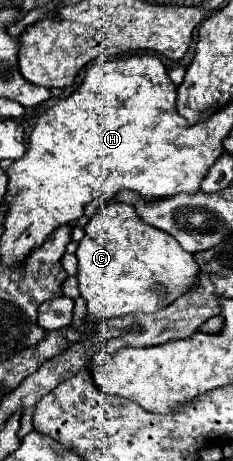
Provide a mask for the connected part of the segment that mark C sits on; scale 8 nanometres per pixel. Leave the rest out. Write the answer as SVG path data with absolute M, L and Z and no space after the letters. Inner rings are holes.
M128 203L101 205L85 227L73 227L71 239L79 242L79 291L87 301L87 311L93 321L107 321L137 311L153 313L167 301L173 301L173 297L189 291L197 281L197 263L193 255L169 233L141 221L135 208ZM157 285L167 289L167 297L157 295Z

